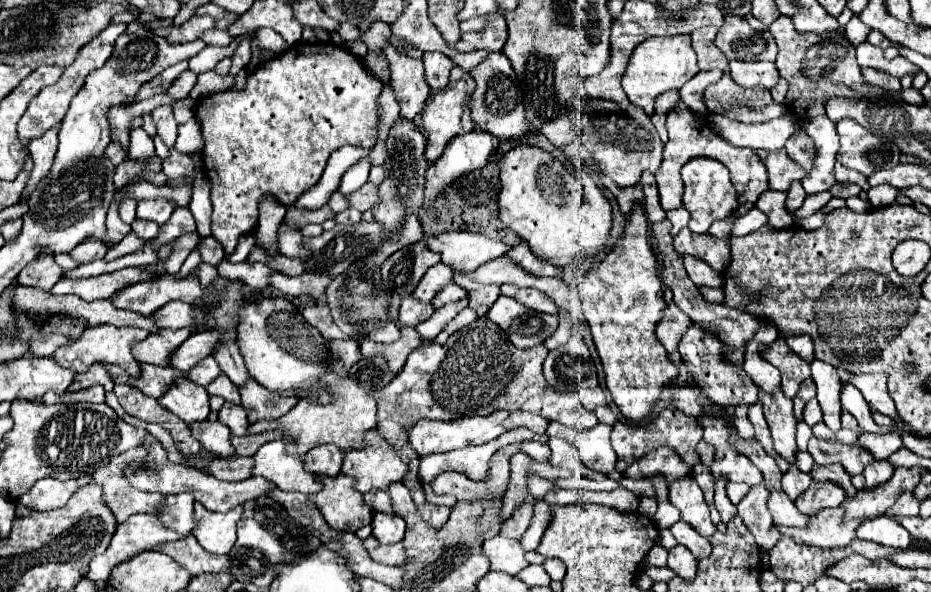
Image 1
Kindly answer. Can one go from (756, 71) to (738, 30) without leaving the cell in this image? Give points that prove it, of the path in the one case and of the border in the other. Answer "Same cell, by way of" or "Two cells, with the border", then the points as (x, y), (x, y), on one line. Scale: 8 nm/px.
Two cells, with the border (730, 61), (738, 60), (748, 63), (767, 61), (775, 63)

